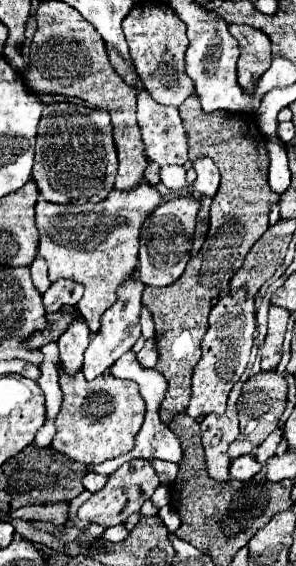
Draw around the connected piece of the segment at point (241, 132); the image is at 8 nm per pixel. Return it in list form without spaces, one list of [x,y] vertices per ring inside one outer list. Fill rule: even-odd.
[[[191,95],[179,107],[179,113],[187,131],[189,160],[193,162],[201,155],[209,155],[221,171],[221,185],[211,203],[207,241],[189,261],[185,275],[181,275],[173,287],[145,287],[143,295],[143,303],[151,309],[155,321],[155,343],[159,353],[155,369],[161,371],[169,383],[159,409],[163,423],[169,423],[177,413],[185,413],[191,399],[191,373],[201,357],[199,343],[209,327],[207,315],[211,311],[211,301],[229,287],[229,281],[243,265],[247,251],[269,227],[269,207],[279,201],[279,195],[273,195],[267,185],[267,139],[257,131],[253,113],[205,113],[197,95]]]

